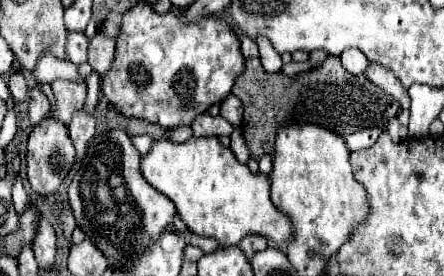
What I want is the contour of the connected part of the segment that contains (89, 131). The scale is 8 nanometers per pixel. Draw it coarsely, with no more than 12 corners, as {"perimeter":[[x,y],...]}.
{"perimeter":[[77,111],[69,125],[69,137],[77,151],[73,165],[85,155],[95,135],[95,119]]}

